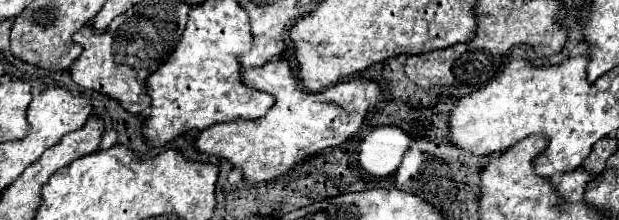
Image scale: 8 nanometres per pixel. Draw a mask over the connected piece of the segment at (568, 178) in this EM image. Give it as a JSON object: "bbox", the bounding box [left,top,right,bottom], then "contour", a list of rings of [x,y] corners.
{"bbox":[556,171,594,203],"contour":[[[572,171],[572,173],[564,173],[562,181],[556,187],[558,197],[562,197],[564,203],[578,203],[582,201],[582,193],[588,181],[592,181],[594,177],[584,173],[584,171]]]}

